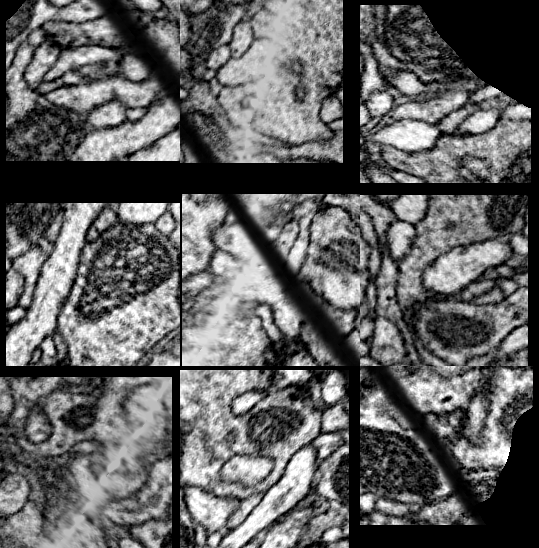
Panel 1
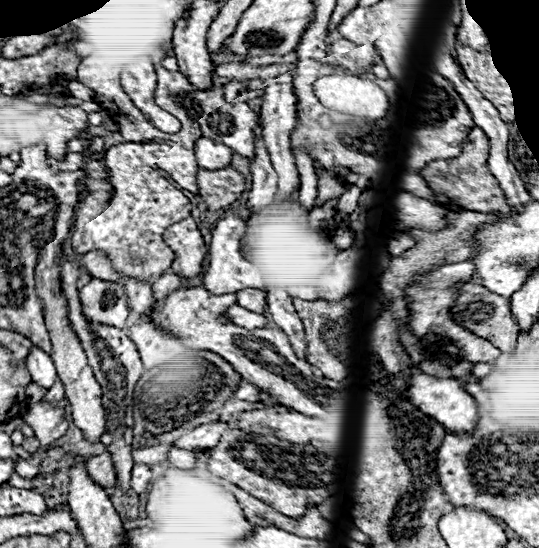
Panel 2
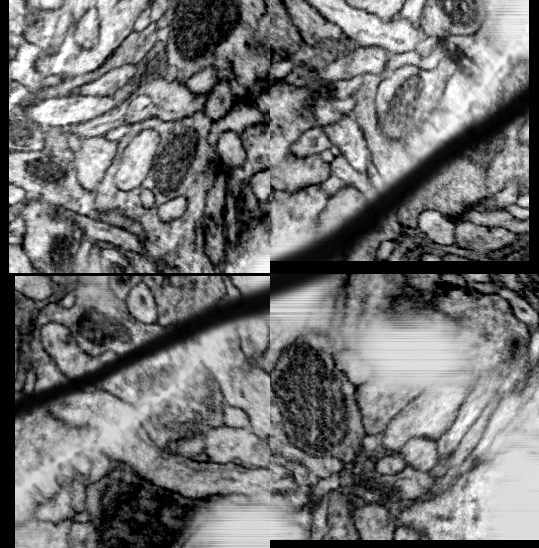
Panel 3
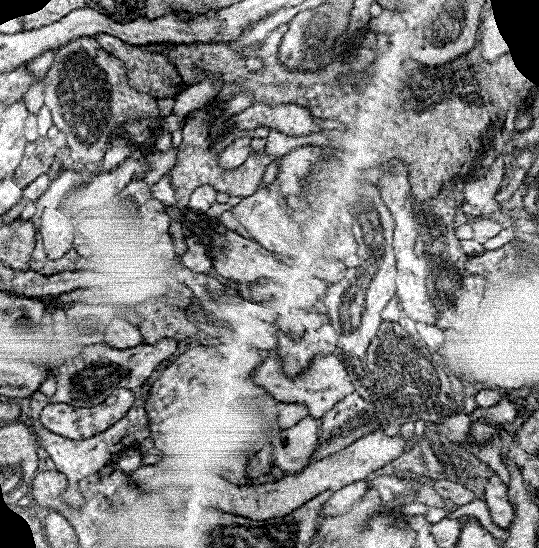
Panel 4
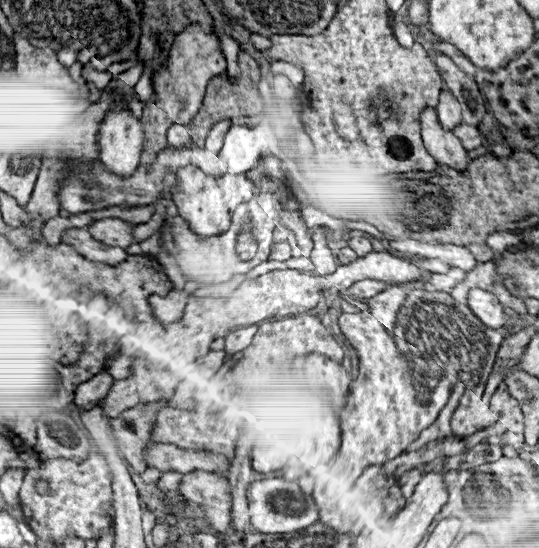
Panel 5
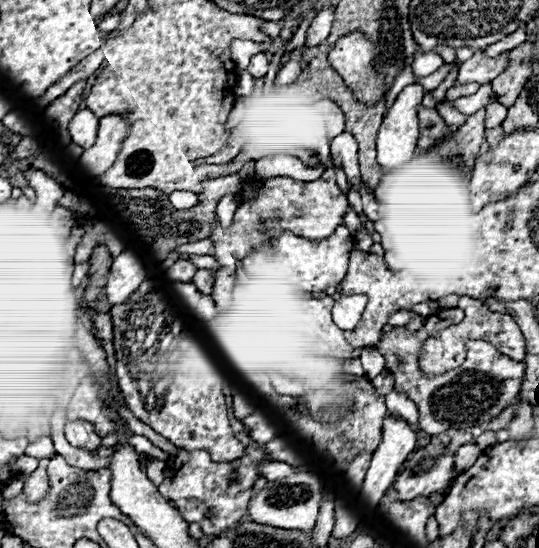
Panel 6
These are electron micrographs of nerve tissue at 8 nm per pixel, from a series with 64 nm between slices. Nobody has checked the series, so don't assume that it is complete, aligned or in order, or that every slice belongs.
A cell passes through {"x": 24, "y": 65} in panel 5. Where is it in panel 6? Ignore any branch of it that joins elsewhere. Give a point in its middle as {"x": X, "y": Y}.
{"x": 477, "y": 69}

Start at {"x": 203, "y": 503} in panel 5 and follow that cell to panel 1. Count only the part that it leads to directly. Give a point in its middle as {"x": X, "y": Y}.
{"x": 152, "y": 503}

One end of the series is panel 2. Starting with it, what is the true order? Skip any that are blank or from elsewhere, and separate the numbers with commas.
2, 4, 3, 1, 6, 5

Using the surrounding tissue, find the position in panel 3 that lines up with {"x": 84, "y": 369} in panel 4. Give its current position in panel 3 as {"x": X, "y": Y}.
{"x": 100, "y": 312}

